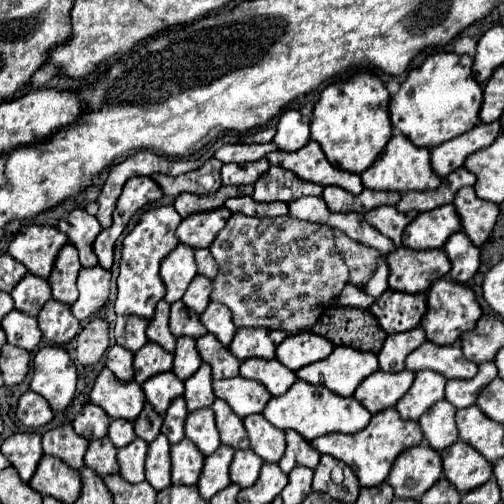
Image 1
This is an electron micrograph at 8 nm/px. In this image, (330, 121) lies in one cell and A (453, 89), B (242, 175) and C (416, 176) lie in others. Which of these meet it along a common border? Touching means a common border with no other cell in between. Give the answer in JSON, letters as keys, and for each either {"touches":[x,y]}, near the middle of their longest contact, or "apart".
{"A":{"touches":[389,114]},"B":"apart","C":{"touches":[378,153]}}

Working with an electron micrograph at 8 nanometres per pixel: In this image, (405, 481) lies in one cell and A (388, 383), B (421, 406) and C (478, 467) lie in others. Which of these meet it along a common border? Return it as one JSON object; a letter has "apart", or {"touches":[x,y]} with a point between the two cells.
{"A":"apart","B":"apart","C":{"touches":[442,463]}}

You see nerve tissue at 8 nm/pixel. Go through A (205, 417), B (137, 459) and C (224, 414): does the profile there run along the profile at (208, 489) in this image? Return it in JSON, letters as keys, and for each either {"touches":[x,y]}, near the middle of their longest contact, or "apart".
{"A":{"touches":[213,452]},"B":"apart","C":{"touches":[229,446]}}

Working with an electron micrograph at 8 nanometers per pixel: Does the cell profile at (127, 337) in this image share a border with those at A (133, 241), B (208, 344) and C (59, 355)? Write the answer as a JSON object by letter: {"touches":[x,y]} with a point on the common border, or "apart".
{"A":{"touches":[134,315]},"B":"apart","C":"apart"}

